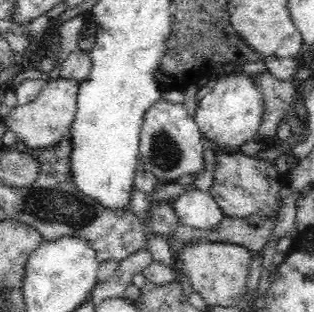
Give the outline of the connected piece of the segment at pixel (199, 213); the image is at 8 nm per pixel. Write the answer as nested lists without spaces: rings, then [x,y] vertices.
[[[193,191],[178,194],[170,203],[178,221],[199,230],[210,230],[225,219],[225,214],[209,192]]]

